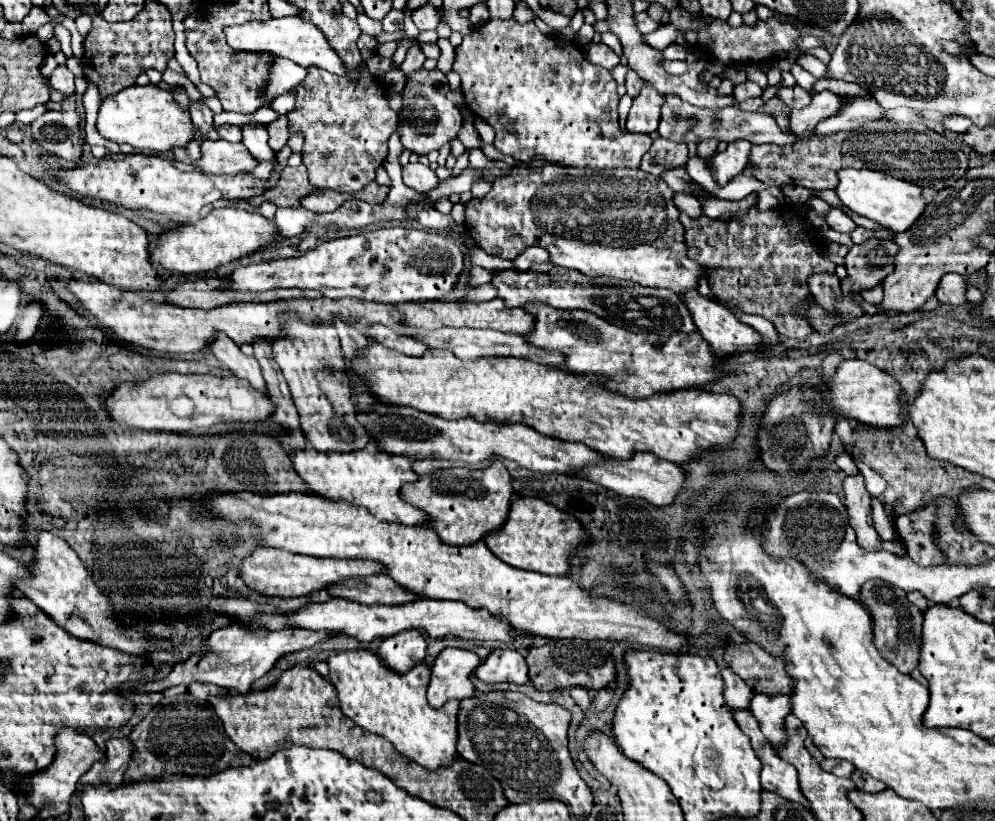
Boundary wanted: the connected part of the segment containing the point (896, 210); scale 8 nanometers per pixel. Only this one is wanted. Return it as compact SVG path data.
M841 169L837 195L845 207L855 211L857 215L863 215L863 217L879 223L881 227L889 229L895 235L907 231L919 219L919 215L925 211L925 205L927 205L921 189L915 187L913 183L895 179L883 171L869 171L869 169L861 169L861 171Z

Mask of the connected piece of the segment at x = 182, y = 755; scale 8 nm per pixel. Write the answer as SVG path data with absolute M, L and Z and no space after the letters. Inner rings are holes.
M153 707L145 719L135 725L129 739L133 743L133 753L123 783L133 783L141 777L209 777L227 767L247 767L253 763L253 759L227 737L221 719L211 707Z

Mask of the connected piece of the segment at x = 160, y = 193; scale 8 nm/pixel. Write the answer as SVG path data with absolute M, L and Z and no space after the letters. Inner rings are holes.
M125 155L123 159L121 157L105 157L105 159L99 159L99 165L91 163L91 165L73 169L73 171L57 171L57 175L59 175L59 181L69 185L69 189L73 189L75 193L79 193L83 197L109 201L109 203L123 205L123 207L129 207L129 209L145 209L147 207L153 213L175 215L175 217L185 219L185 221L191 221L191 219L199 217L201 207L211 205L211 203L215 203L219 199L249 199L249 197L265 193L265 189L267 189L267 181L265 179L257 179L251 173L247 173L247 175L231 175L231 177L197 173L197 171L183 173L183 171L177 171L163 157L143 157L143 155Z

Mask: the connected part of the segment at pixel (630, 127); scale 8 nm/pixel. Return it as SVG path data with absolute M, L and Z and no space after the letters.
M647 81L641 89L641 93L633 99L633 107L627 115L627 131L629 133L653 133L657 131L659 125L659 115L661 115L661 105L665 97L655 91Z

